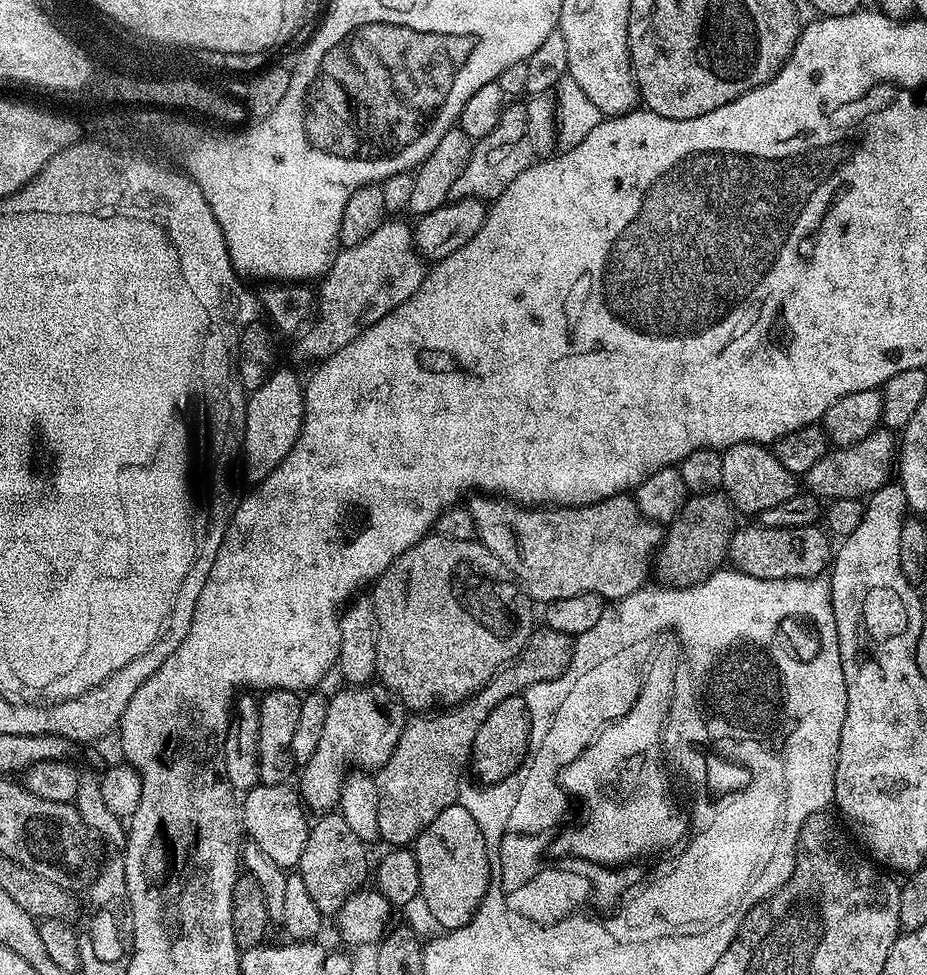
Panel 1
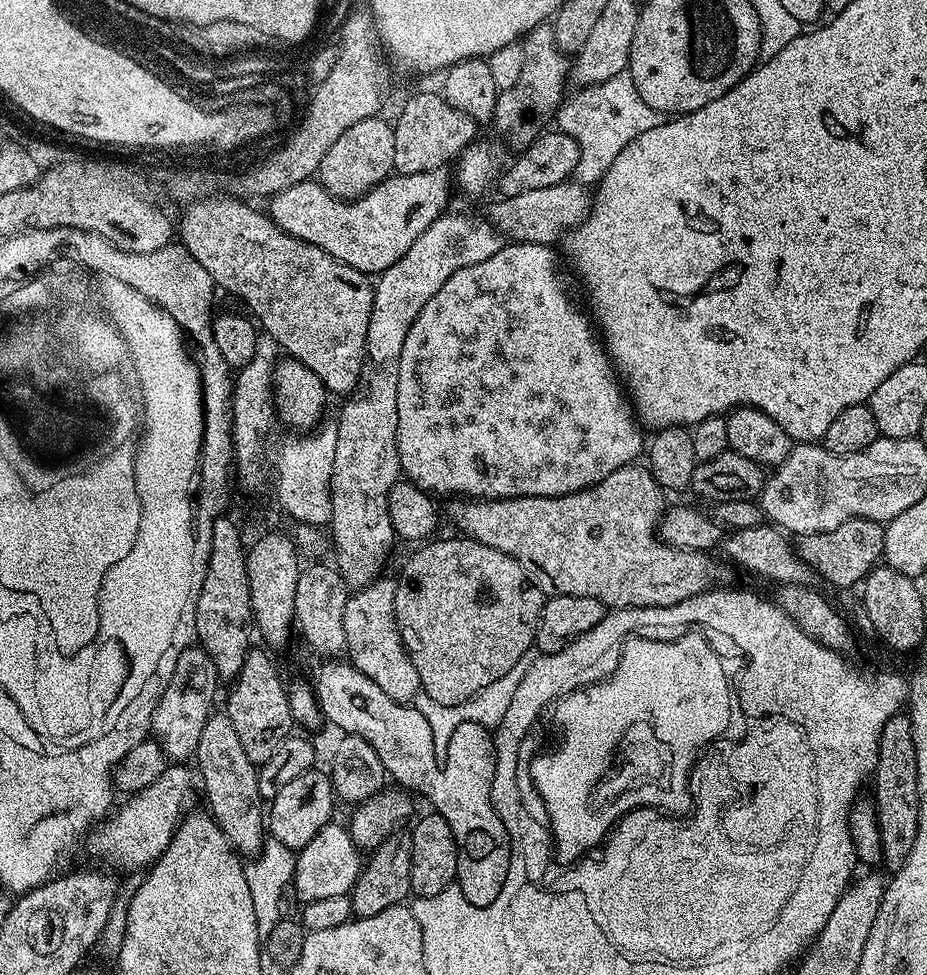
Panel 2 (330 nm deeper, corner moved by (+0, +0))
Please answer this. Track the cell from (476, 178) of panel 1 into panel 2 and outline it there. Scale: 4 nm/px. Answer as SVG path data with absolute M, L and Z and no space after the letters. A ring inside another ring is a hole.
M545 22L537 28L531 28L522 40L526 58L522 65L522 74L515 86L499 93L497 98L494 125L504 135L504 140L515 150L523 150L541 135L544 123L551 121L566 99L564 83L570 80L569 57L556 45L551 23Z

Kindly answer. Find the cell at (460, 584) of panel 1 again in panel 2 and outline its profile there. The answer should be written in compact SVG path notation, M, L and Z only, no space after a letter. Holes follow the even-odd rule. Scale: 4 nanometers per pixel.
M433 539L417 547L396 585L396 628L418 670L422 692L443 706L466 702L513 669L518 658L533 647L546 599L517 560L477 540L459 539Z

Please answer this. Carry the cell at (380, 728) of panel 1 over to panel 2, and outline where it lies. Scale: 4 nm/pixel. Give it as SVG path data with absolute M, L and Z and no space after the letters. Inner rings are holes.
M377 578L365 588L357 588L346 602L344 625L346 626L347 659L362 674L366 674L380 689L390 694L399 704L412 702L422 692L418 670L410 662L408 651L396 628L396 585L397 581Z

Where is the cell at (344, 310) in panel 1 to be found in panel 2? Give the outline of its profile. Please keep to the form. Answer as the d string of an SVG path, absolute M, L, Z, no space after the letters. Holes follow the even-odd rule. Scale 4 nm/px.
M565 182L554 186L542 186L542 190L526 190L526 194L514 194L496 201L486 212L487 219L505 237L511 238L517 244L547 244L556 243L573 226L585 219L590 207L590 192L579 182Z

